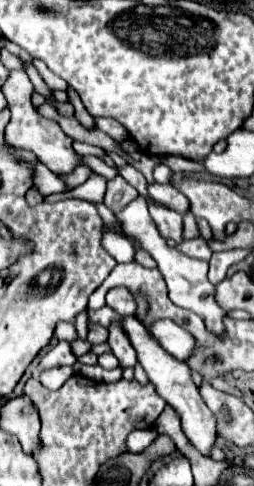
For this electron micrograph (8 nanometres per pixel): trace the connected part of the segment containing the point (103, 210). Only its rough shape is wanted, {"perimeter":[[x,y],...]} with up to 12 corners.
{"perimeter":[[93,203],[107,226],[129,238],[136,251],[141,248],[120,226],[113,212],[104,203]]}

